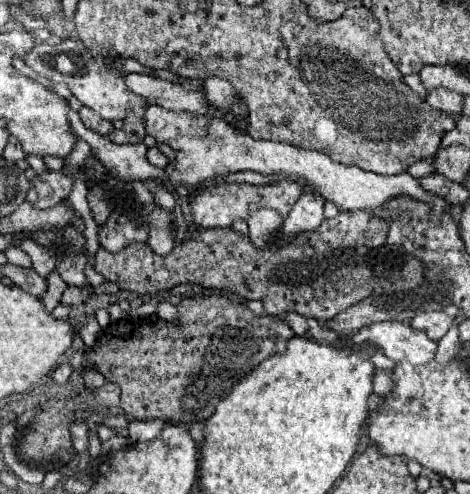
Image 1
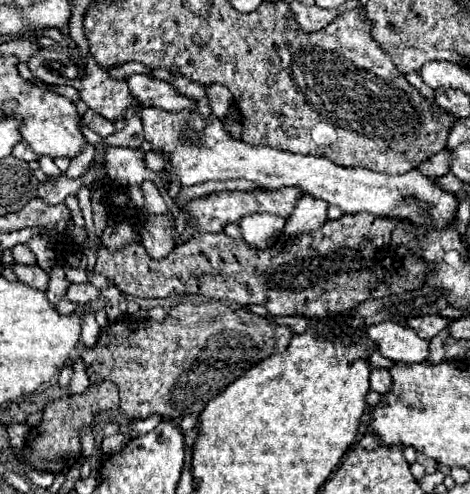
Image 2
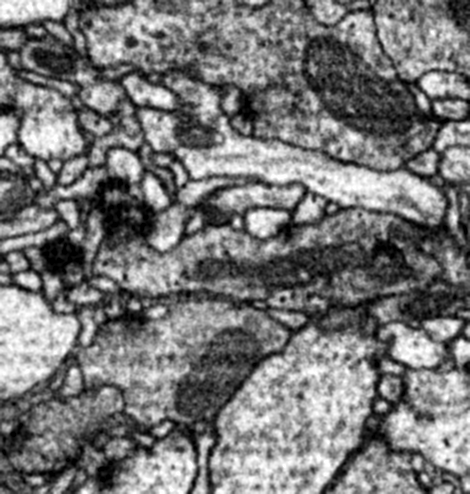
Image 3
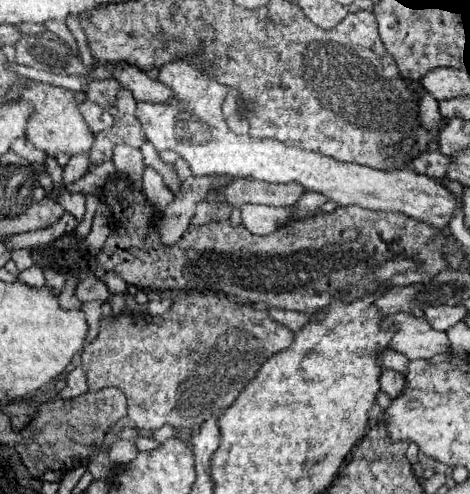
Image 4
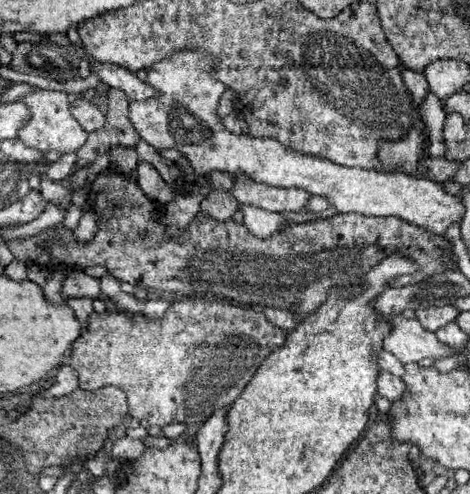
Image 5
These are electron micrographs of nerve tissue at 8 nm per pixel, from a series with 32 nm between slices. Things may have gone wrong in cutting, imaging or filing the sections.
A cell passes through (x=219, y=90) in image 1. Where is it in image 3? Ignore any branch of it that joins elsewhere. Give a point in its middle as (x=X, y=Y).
(x=232, y=103)

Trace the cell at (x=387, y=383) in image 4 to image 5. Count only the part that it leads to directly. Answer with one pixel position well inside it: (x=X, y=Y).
(x=392, y=388)

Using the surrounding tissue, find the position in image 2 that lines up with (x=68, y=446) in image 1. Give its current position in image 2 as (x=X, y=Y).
(x=75, y=446)

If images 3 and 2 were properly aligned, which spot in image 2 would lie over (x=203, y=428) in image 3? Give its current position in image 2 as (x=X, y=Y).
(x=191, y=420)

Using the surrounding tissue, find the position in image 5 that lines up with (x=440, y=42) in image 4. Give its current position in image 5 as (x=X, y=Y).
(x=440, y=32)

